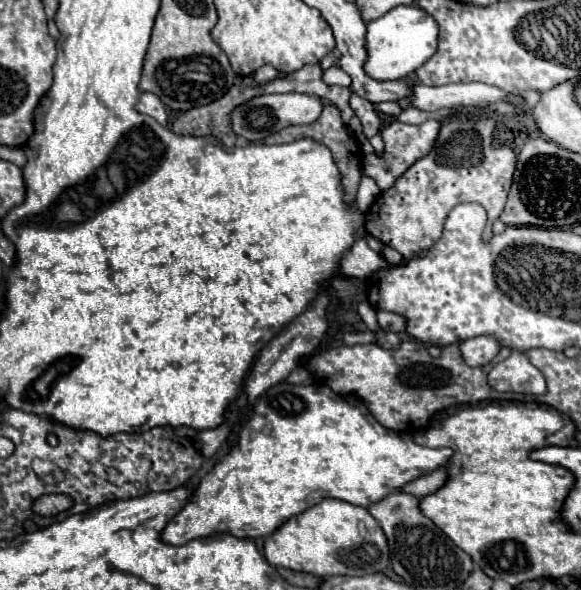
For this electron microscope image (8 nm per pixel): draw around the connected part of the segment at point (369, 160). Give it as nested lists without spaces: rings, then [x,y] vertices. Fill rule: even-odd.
[[[389,121],[387,125],[383,125],[381,129],[381,137],[385,141],[385,151],[382,155],[367,154],[363,156],[362,172],[369,175],[371,179],[375,179],[375,183],[379,185],[381,191],[389,189],[417,159],[421,159],[423,155],[427,155],[435,143],[437,131],[439,131],[439,121],[425,121],[421,125],[407,125],[401,121]]]

